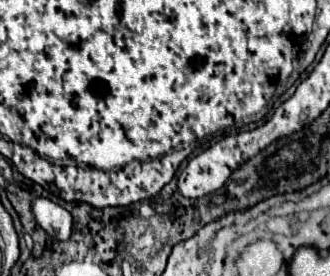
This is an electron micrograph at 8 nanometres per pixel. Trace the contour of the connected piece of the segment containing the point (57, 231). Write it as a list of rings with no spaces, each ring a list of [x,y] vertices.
[[[35,199],[33,201],[33,215],[37,219],[37,223],[55,239],[63,241],[69,239],[71,235],[71,215],[69,211],[65,211],[61,205],[53,203],[51,199]]]

